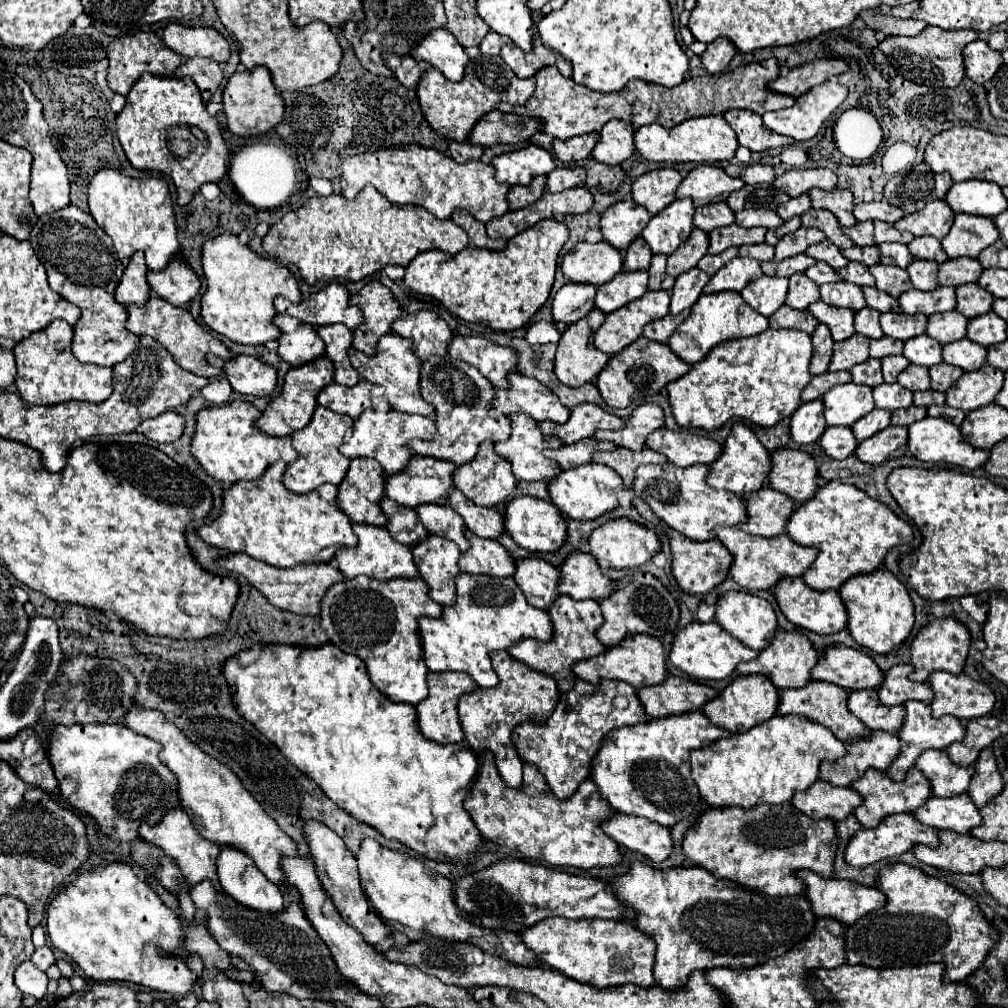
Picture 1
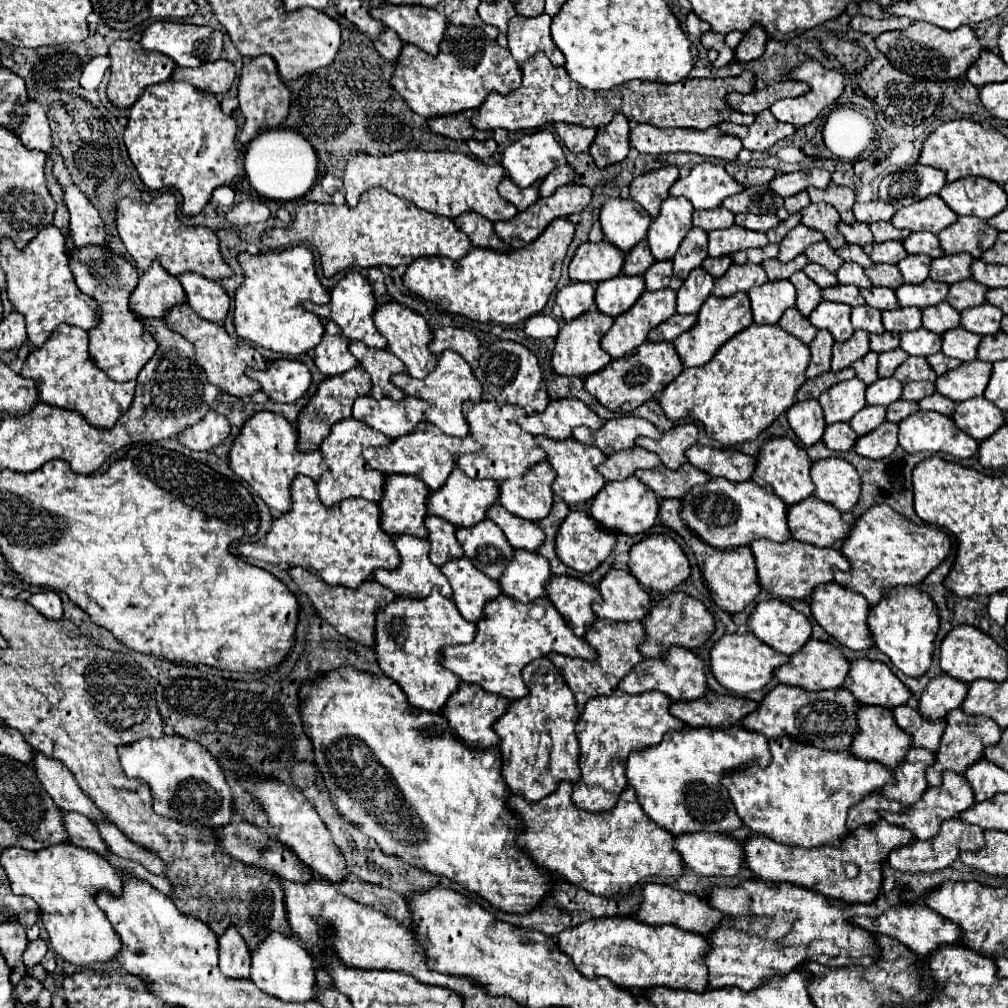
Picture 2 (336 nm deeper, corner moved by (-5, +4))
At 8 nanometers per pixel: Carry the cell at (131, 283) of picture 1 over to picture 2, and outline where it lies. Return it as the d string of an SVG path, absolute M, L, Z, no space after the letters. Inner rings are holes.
M159 262L141 274L135 292L129 298L129 308L139 318L165 318L171 308L185 304L185 290L177 278L171 278Z

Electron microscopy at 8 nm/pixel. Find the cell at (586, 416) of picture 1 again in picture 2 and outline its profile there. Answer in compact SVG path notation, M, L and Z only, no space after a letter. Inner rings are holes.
M623 416L615 420L607 420L599 430L587 430L585 426L573 430L573 438L597 446L607 456L615 454L619 450L631 450L637 448L637 438L647 436L653 440L659 440L663 436L661 430L657 430L651 422L637 418L637 416Z

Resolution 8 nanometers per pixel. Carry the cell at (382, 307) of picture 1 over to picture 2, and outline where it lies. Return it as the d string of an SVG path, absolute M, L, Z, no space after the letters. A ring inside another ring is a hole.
M387 302L375 310L375 326L387 338L389 352L393 352L407 368L407 374L413 378L425 378L437 366L437 358L429 352L431 344L431 330L425 318L397 302Z

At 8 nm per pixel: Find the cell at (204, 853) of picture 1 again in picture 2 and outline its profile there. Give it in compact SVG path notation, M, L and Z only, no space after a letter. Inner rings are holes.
M231 926L219 938L219 968L227 978L249 978L251 956L241 934Z

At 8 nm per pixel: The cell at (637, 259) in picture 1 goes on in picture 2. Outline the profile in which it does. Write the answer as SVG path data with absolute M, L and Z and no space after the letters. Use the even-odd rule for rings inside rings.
M647 240L639 242L631 252L627 252L625 256L625 264L623 264L623 274L627 276L643 276L649 266L655 262Z

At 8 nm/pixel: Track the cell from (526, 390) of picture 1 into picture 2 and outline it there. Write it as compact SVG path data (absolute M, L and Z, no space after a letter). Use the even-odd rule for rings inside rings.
M551 400L541 414L531 414L521 420L521 428L533 436L547 436L551 440L567 440L573 434L573 428L587 426L599 430L603 420L585 406L581 400Z

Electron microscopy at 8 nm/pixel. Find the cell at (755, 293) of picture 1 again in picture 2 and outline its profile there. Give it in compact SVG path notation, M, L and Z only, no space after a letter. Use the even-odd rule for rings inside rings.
M777 280L751 288L749 298L755 324L777 324L783 312L795 304L797 294L789 280Z

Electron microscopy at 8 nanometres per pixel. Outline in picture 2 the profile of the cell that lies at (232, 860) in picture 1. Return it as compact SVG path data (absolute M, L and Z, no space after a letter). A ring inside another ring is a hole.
M271 934L259 950L251 954L251 980L265 992L285 1002L309 1002L317 998L315 986L315 964L313 956L299 946L295 938L285 938L283 934Z

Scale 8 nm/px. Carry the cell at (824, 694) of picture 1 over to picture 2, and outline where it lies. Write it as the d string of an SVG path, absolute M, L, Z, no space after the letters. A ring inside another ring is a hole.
M861 706L857 710L857 734L851 752L863 760L875 760L895 770L911 748L911 738L895 726L895 718L887 708Z

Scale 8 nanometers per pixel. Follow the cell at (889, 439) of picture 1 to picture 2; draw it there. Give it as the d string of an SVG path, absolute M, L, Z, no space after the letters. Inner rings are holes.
M883 422L873 432L857 438L853 446L853 450L859 456L871 458L871 460L887 458L895 448L897 448L897 424L893 422Z

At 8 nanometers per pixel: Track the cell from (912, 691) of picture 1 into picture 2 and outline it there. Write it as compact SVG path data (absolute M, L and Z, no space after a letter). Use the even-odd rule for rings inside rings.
M933 678L919 698L919 712L927 720L943 720L951 710L961 708L967 696L967 684L951 678Z

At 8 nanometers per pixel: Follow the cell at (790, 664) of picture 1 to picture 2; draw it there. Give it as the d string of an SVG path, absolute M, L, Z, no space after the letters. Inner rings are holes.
M811 638L803 650L791 656L791 660L775 670L779 682L799 686L805 690L829 690L839 688L849 672L849 662L841 650L829 642Z

